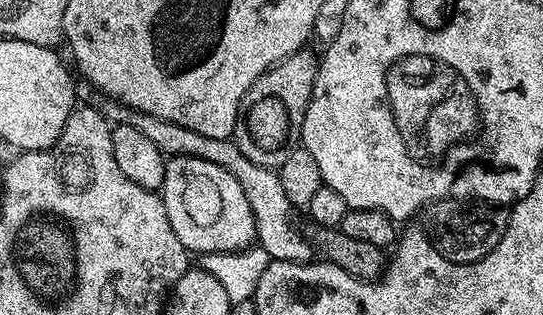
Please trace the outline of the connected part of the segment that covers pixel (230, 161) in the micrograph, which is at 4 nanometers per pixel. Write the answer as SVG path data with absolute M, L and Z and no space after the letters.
M105 101L102 104L100 104L99 110L110 124L126 123L139 129L139 133L146 135L155 145L155 149L161 151L162 155L166 157L175 155L199 157L230 171L235 177L235 181L239 181L239 185L247 197L247 205L251 205L251 213L255 217L256 246L270 260L308 263L314 258L315 248L307 238L306 232L300 231L293 224L295 208L291 205L291 201L287 201L287 193L283 193L283 181L274 168L255 165L255 161L251 161L243 153L243 149L239 149L239 145L233 142L232 138L203 137L191 129L183 129L183 125L175 125L171 121L151 117L149 113L124 107L121 103Z

